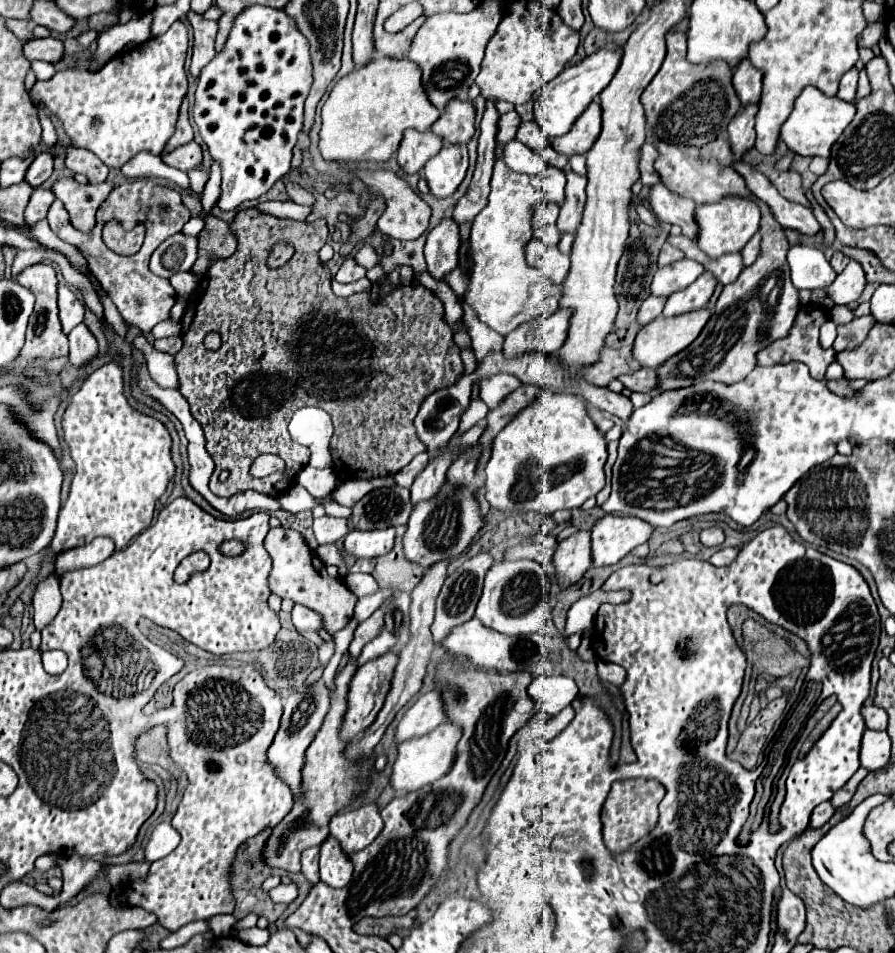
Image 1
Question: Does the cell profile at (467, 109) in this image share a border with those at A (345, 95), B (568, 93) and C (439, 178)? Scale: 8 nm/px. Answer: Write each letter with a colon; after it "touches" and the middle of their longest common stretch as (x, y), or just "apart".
A: touches (435, 121)
B: apart
C: touches (455, 144)

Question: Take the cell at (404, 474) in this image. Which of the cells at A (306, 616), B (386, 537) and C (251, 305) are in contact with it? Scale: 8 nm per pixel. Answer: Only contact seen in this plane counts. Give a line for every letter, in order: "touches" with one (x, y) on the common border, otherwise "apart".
A: apart
B: apart
C: touches (409, 461)

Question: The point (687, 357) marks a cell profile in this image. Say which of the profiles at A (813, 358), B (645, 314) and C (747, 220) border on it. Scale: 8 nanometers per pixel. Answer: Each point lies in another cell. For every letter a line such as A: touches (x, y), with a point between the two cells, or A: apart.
A: touches (778, 339)
B: apart
C: touches (760, 213)

